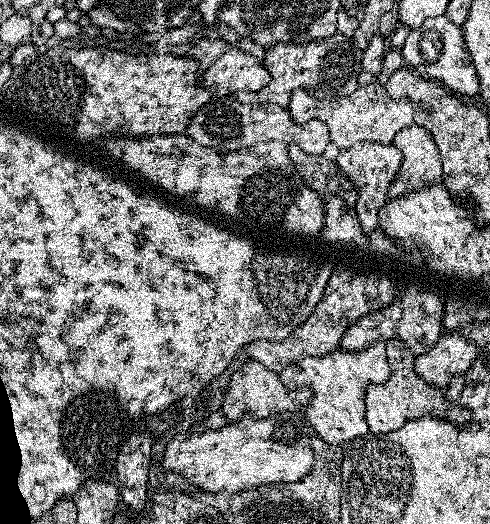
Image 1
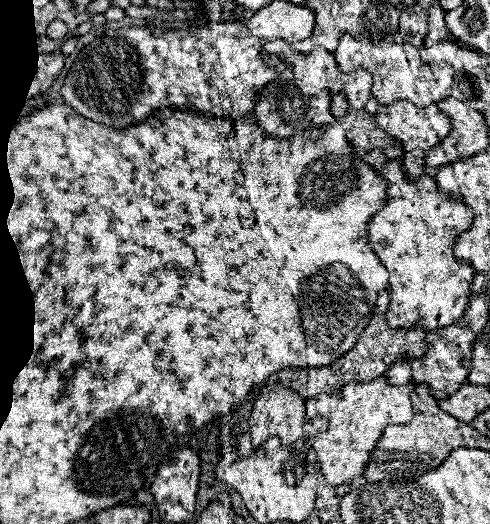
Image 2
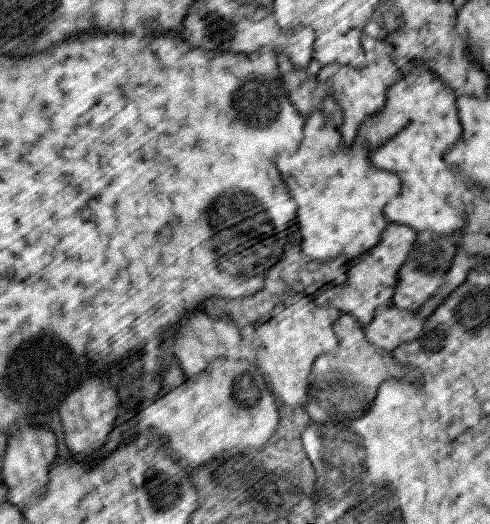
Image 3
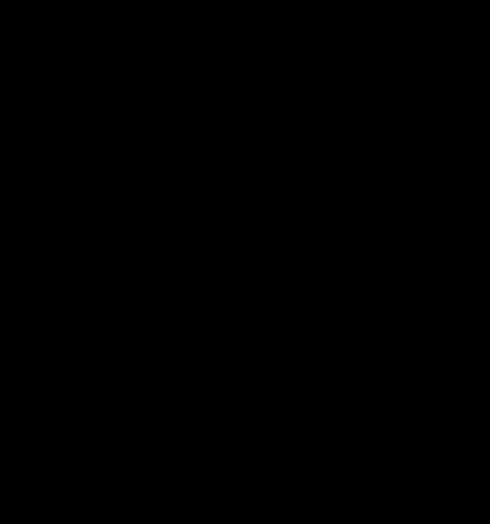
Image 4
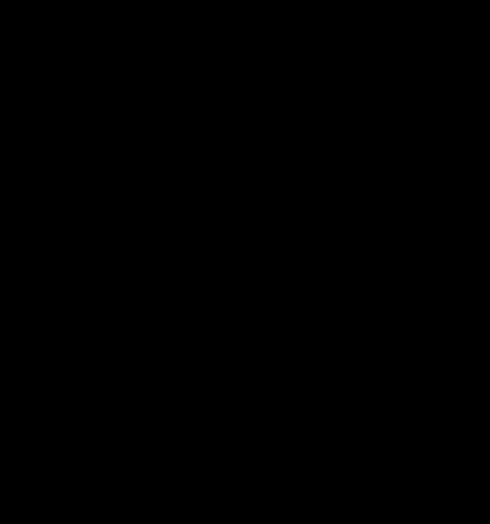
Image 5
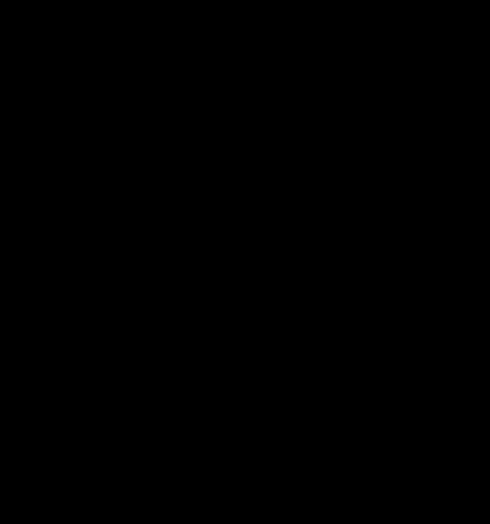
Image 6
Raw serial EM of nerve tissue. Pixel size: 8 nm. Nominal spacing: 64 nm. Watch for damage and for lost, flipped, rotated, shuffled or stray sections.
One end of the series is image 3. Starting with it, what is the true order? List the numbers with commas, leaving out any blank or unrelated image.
3, 2, 1

